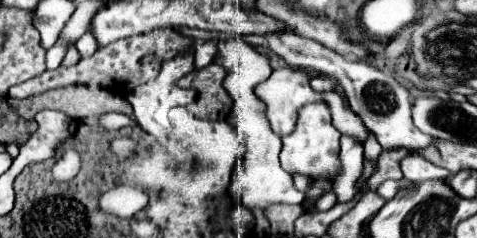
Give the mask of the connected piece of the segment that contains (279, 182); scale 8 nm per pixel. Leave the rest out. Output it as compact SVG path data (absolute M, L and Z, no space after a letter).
M235 37L235 39L223 39L217 41L217 53L215 53L215 63L221 65L227 71L225 77L225 87L233 100L229 122L233 123L235 131L239 133L239 159L235 163L235 169L231 173L231 185L229 194L234 204L243 203L249 209L261 207L267 209L271 203L303 203L305 195L295 189L291 175L281 167L279 163L279 153L281 153L281 137L273 133L269 127L267 115L265 115L265 103L257 99L255 87L269 79L273 73L269 59L261 55L255 47L251 47L245 39Z

